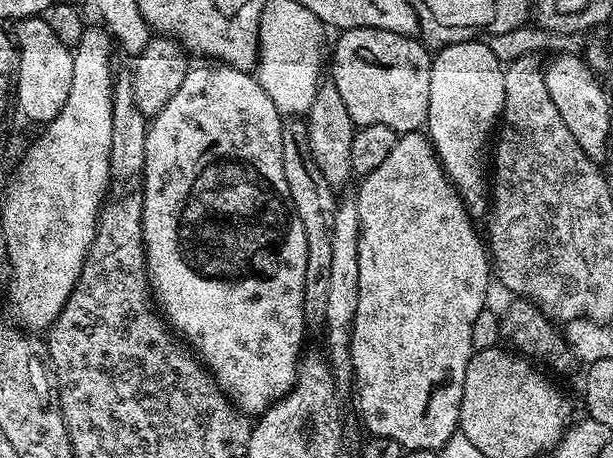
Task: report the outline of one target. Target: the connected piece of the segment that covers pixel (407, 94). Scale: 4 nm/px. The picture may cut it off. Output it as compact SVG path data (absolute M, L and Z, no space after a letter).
M356 27L338 34L331 82L339 89L354 128L387 125L398 133L421 131L431 97L431 51L420 38L383 29Z

